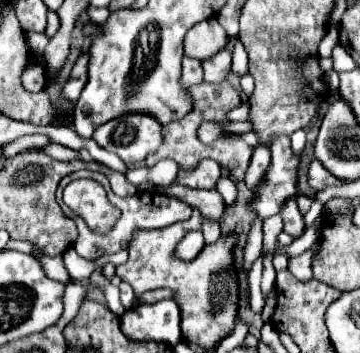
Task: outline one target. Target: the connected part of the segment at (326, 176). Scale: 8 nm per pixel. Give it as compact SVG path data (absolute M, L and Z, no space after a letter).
M313 159L313 161L311 161L311 167L309 167L309 171L307 171L307 183L309 183L311 189L319 191L319 189L325 189L325 187L329 187L329 185L341 185L343 181L335 179L317 159Z

